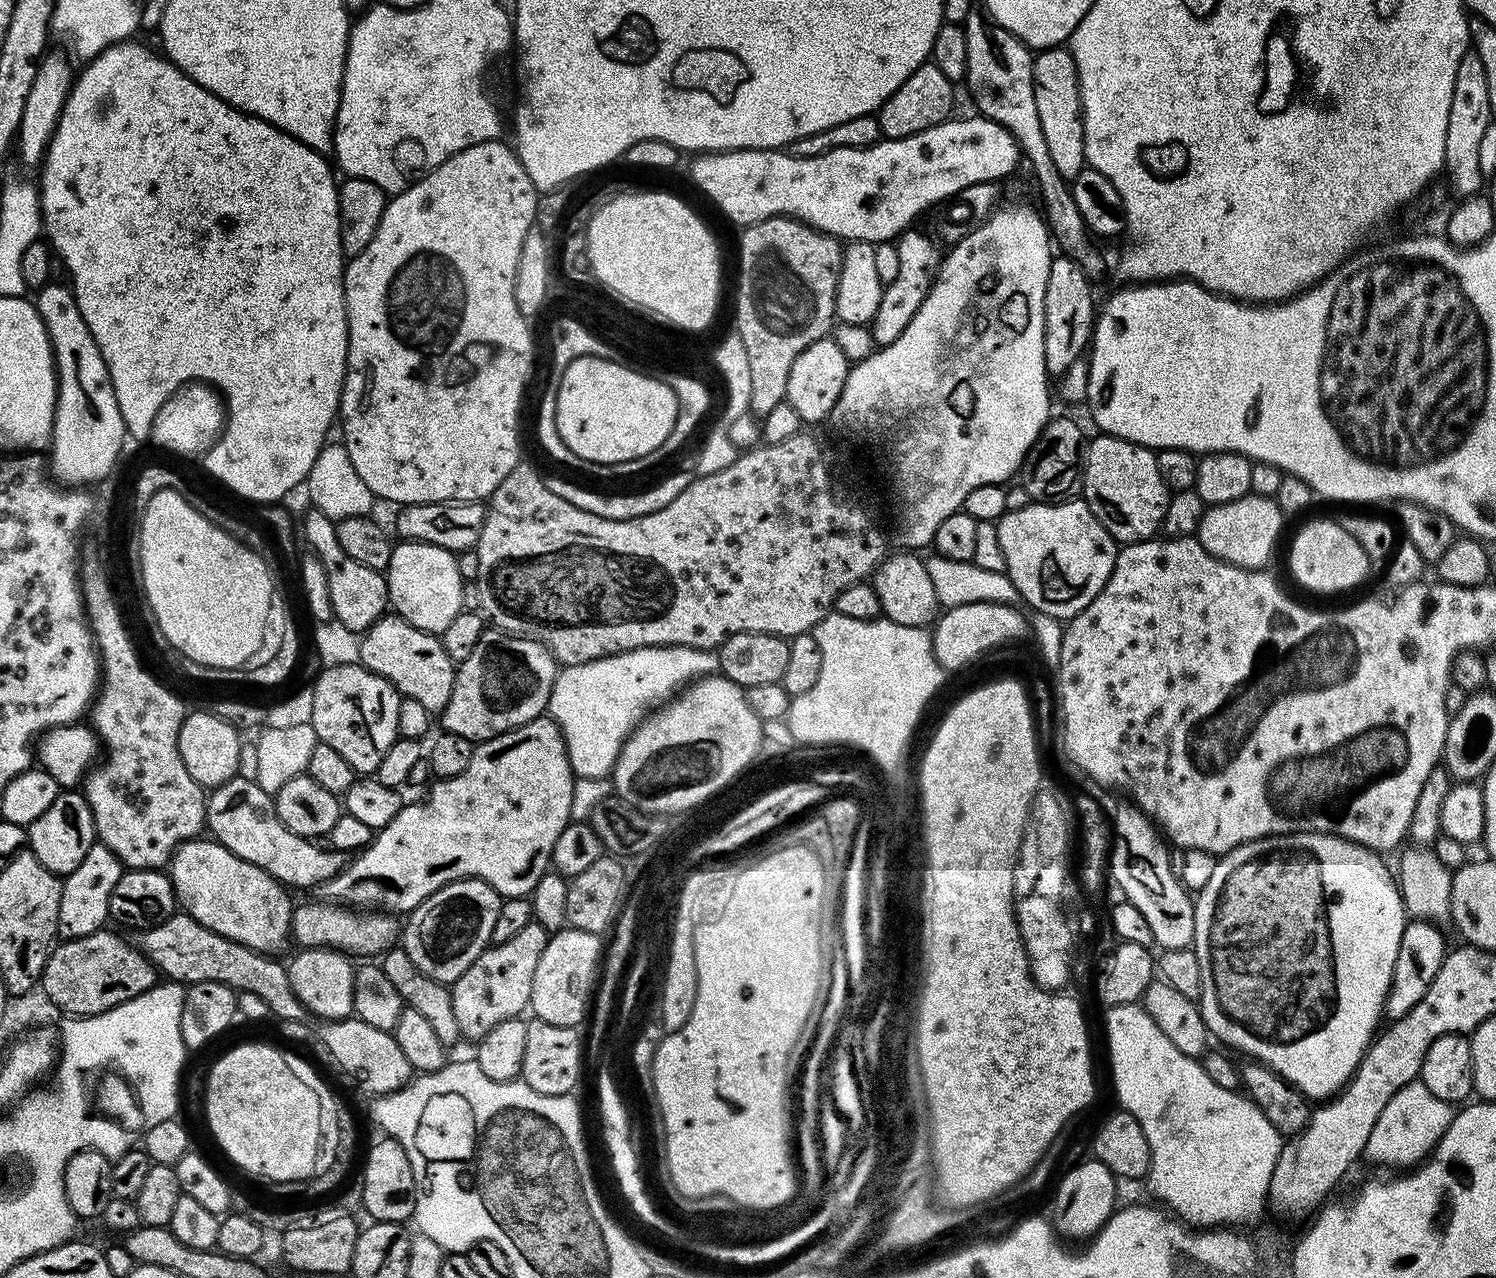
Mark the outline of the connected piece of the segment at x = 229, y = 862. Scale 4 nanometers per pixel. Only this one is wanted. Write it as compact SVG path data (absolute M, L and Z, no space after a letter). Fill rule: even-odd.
M211 838L187 840L172 856L170 875L179 907L202 926L265 954L280 954L276 952L282 951L290 944L294 900L288 897L289 889L278 883L270 874L266 874L266 870L230 854L226 846L217 844Z

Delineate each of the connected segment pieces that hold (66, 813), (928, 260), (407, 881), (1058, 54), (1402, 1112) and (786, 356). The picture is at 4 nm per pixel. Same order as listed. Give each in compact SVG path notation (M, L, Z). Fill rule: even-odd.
M62 790L50 802L50 806L39 818L26 828L26 848L58 877L70 875L78 870L82 858L86 858L90 846L97 843L94 814L90 810L88 800L80 790Z
M909 230L899 237L896 244L898 252L898 276L889 284L885 284L882 302L878 304L878 314L874 314L870 325L873 345L883 346L894 342L894 338L899 338L902 330L910 326L910 318L918 314L918 306L926 298L926 294L932 288L932 282L940 271L942 263L942 252L936 249L937 241L931 240L928 236L923 236L917 230Z
M551 718L531 720L522 726L504 732L501 736L495 736L493 740L477 743L472 750L470 766L466 766L466 770L462 770L462 774L458 774L454 778L436 780L432 784L434 785L433 788L428 792L428 801L420 800L417 804L405 803L394 818L394 822L390 822L375 833L372 843L353 859L357 859L353 864L352 861L347 863L339 874L322 885L323 899L328 902L347 904L357 910L379 910L389 914L407 914L413 912L423 900L430 898L430 894L434 894L439 888L453 884L455 880L471 879L486 882L502 898L531 897L532 891L538 886L538 882L544 873L549 871L554 842L558 842L558 834L562 834L562 830L572 820L570 798L574 798L574 782L576 779L577 777L570 766L568 751L564 745L564 736L560 732L559 726Z
M1067 47L1046 48L1035 53L1032 62L1034 74L1034 106L1038 110L1038 122L1042 122L1042 134L1049 147L1050 159L1058 174L1071 182L1086 166L1084 119L1082 98L1078 86L1078 70Z
M1421 1082L1402 1086L1402 1090L1398 1090L1390 1102L1386 1102L1386 1110L1382 1110L1374 1130L1370 1130L1370 1142L1366 1142L1364 1156L1376 1164L1389 1164L1396 1168L1392 1170L1411 1169L1431 1156L1436 1143L1450 1126L1453 1115L1453 1105L1436 1098Z
M790 216L749 224L741 232L735 331L746 346L746 362L750 362L748 407L755 417L763 418L774 406L787 401L786 382L790 382L794 358L833 331L836 275L844 254L836 237Z

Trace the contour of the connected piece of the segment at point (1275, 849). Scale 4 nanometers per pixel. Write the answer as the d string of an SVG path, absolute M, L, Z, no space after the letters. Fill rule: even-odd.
M1323 832L1267 836L1265 840L1252 840L1248 844L1238 845L1231 852L1223 853L1216 861L1210 882L1206 882L1194 900L1194 951L1198 966L1201 967L1198 1007L1209 1033L1215 1039L1217 1036L1222 1043L1229 1044L1224 1045L1229 1049L1237 1048L1245 1052L1245 1057L1272 1068L1312 1102L1323 1102L1335 1096L1356 1075L1356 1067L1381 1027L1384 1000L1388 996L1394 960L1398 958L1398 946L1404 933L1406 909L1393 873L1391 876L1387 866L1379 859L1383 860L1375 851Z

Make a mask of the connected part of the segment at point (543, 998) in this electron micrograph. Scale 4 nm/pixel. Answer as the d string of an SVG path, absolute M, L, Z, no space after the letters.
M567 926L549 935L546 950L542 950L542 958L538 958L534 986L530 990L530 1012L535 1019L550 1022L550 1026L575 1029L581 1027L583 1020L585 1023L590 1012L590 997L597 987L598 973L602 968L600 940L595 932Z

